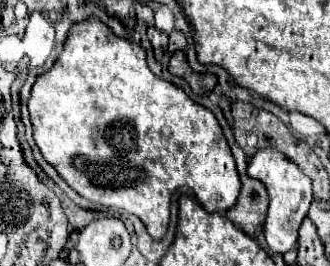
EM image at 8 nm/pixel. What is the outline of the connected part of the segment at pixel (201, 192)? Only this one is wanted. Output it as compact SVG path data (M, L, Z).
M90 17L90 19L84 19L80 23L74 23L68 31L68 39L64 43L64 49L62 53L58 55L54 67L42 75L38 75L34 87L32 87L32 93L30 93L30 99L28 99L28 111L30 111L30 121L32 121L32 129L34 129L34 143L38 145L42 157L58 171L58 175L78 193L82 195L84 199L88 201L94 201L94 203L100 203L104 207L116 207L116 209L122 209L126 213L132 213L136 215L148 229L148 233L154 237L154 239L162 239L166 229L168 229L168 217L170 217L170 195L182 187L186 189L192 197L196 197L196 201L200 205L204 205L204 209L208 213L216 213L216 211L228 211L228 207L232 207L232 203L236 203L236 195L240 193L240 179L238 179L238 171L236 171L236 165L234 165L234 159L232 159L232 153L230 153L230 147L224 139L224 133L222 133L222 127L218 125L214 113L198 103L194 103L180 87L164 81L164 79L158 79L146 65L146 51L138 45L138 43L132 43L128 39L122 39L118 35L112 33L112 29L108 25L104 25L100 19L96 17Z

